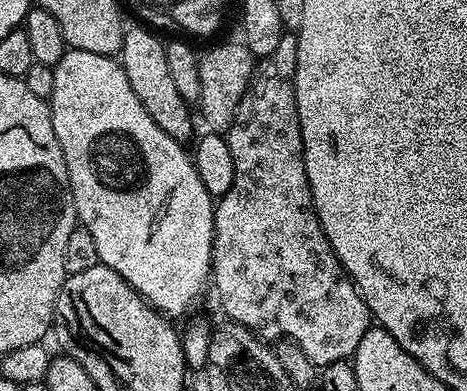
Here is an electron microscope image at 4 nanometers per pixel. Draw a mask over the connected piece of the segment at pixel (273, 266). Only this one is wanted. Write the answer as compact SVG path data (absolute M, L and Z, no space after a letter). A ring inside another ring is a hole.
M283 32L276 51L272 55L261 58L257 62L254 76L250 82L250 87L242 96L240 107L236 111L234 121L229 129L225 130L224 136L228 147L232 151L232 167L234 168L234 178L232 187L223 197L217 198L214 207L214 264L212 266L212 293L218 296L218 305L227 313L229 320L235 325L242 325L250 329L256 336L262 338L267 343L277 343L283 339L294 341L299 345L304 355L317 367L325 367L353 358L356 347L362 345L364 335L372 328L372 318L370 308L366 305L366 300L358 293L358 288L354 286L353 279L346 274L346 268L338 261L338 256L332 251L324 231L320 227L320 219L314 210L314 200L312 191L308 183L308 171L304 167L304 143L302 142L302 132L300 131L300 119L298 118L298 108L296 107L296 91L294 90L294 76L296 75L296 55L298 54L298 38L293 32Z

